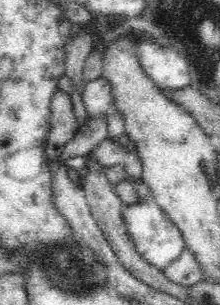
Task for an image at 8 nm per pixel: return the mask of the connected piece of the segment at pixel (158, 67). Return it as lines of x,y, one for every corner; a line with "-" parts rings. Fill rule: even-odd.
134,39
136,42
136,54
138,54
138,60
142,64
142,68
146,70
146,75
150,76
150,79
161,89
182,89
186,86
190,86
190,74
189,63
186,58
174,50
171,46
161,46
160,44
152,41
146,41
142,39

